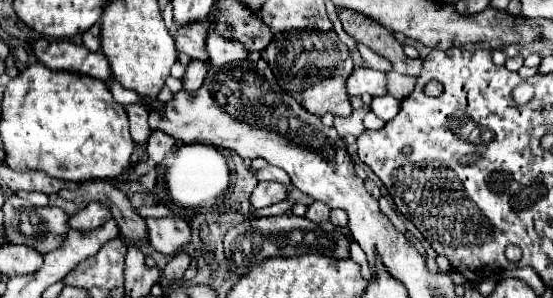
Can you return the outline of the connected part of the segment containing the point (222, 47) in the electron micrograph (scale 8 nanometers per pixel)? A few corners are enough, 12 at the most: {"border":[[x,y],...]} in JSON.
{"border":[[213,29],[207,63],[221,67],[247,59],[237,41],[225,41]]}

